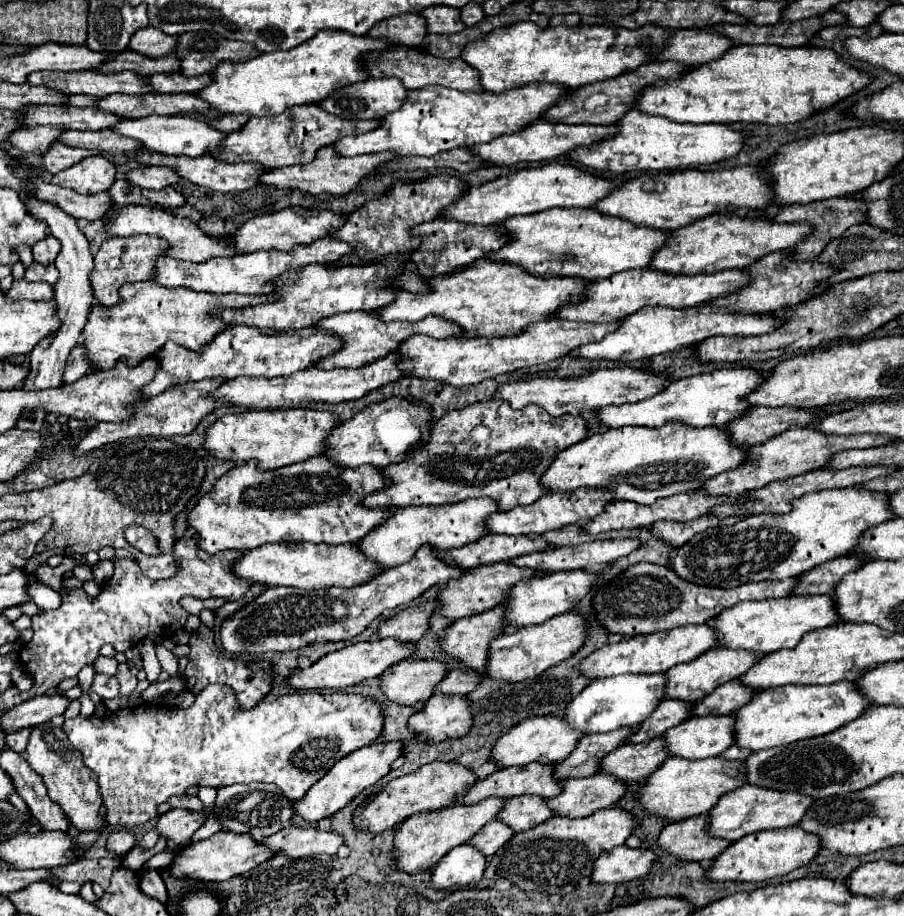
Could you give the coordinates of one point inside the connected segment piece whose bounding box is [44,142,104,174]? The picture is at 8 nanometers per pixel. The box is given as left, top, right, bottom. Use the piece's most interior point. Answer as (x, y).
(59, 157)

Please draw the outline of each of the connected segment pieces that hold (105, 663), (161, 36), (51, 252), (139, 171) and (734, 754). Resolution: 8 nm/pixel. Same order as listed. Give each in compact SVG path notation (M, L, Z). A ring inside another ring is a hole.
M98 656L98 660L94 662L94 670L100 672L100 674L108 674L108 676L114 676L116 674L116 658L104 658L104 656Z
M146 26L132 36L130 48L134 52L140 52L140 54L152 56L152 58L166 56L176 50L176 36L168 36L160 30L156 30L154 26Z
M46 236L44 240L40 240L40 242L36 242L36 244L32 246L34 262L44 264L44 266L52 264L54 258L58 256L58 252L60 252L60 240L56 240L54 236Z
M146 166L146 168L136 168L126 174L126 180L140 186L140 188L152 188L160 190L166 186L174 186L180 182L180 176L176 170L166 168L166 166Z
M732 745L728 750L723 752L720 757L726 760L742 760L744 761L750 754L751 750L746 748L740 748L737 745Z

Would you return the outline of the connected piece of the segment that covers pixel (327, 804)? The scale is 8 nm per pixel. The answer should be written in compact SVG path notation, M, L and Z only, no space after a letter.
M376 742L376 744L370 744L366 748L360 748L348 756L344 756L340 762L336 762L332 766L332 770L328 770L328 774L324 778L320 778L308 790L308 794L302 800L294 802L294 812L312 824L336 814L356 794L360 794L364 788L374 786L380 778L384 778L392 770L392 764L402 756L402 750L404 750L402 742Z

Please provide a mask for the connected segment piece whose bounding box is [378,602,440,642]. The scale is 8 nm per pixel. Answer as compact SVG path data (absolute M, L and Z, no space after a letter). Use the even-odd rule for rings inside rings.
M426 602L402 610L398 616L380 624L378 638L396 638L400 642L418 642L430 628L430 618L440 602Z

